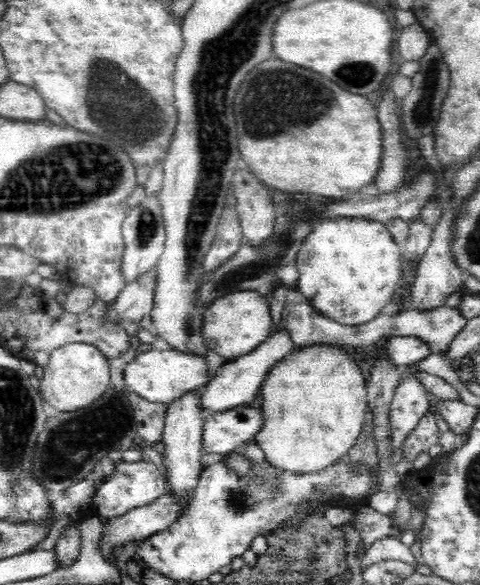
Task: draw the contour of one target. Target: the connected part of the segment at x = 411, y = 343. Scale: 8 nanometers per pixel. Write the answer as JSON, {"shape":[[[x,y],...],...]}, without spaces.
{"shape":[[[392,336],[385,341],[381,349],[383,349],[383,353],[385,353],[385,357],[389,359],[389,362],[398,366],[416,363],[431,354],[428,345],[421,339],[408,336]]]}

